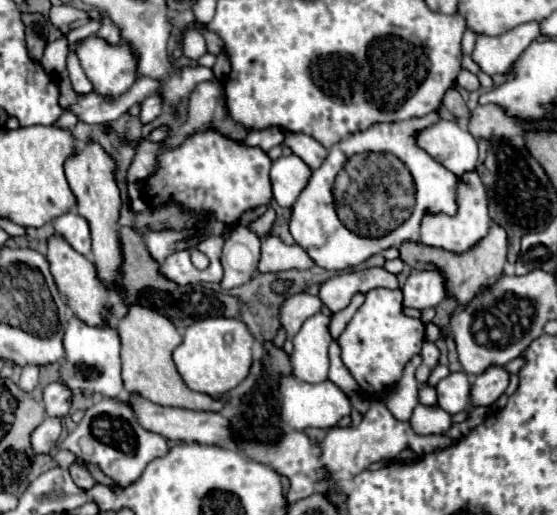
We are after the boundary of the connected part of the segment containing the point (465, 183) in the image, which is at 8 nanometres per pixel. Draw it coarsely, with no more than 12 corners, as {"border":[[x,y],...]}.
{"border":[[476,172],[458,178],[454,216],[426,212],[420,242],[466,252],[486,236],[486,188]]}

